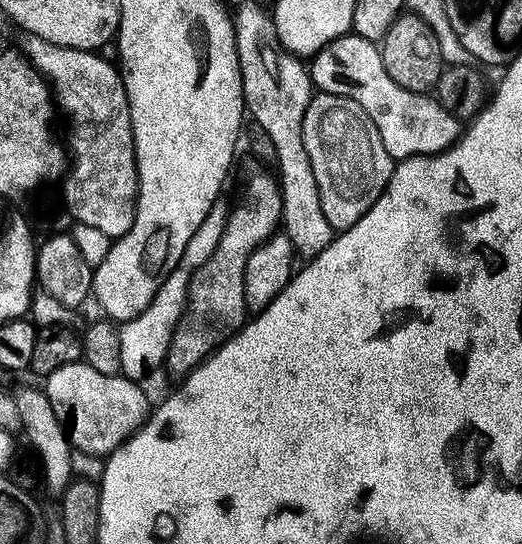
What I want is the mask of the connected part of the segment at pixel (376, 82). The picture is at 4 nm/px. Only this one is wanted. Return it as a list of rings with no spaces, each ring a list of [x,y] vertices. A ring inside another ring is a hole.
[[[340,36],[318,50],[310,60],[310,75],[313,85],[319,91],[350,98],[350,102],[358,102],[358,106],[362,106],[386,154],[393,161],[445,152],[462,135],[462,124],[457,120],[455,112],[449,112],[439,99],[431,95],[411,92],[398,86],[398,82],[386,74],[386,66],[382,66],[379,47],[361,36]]]

